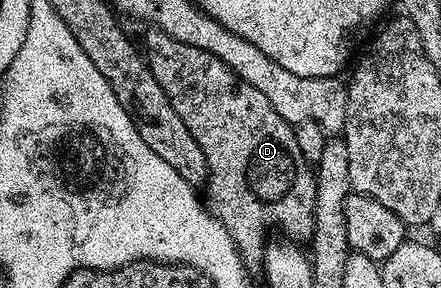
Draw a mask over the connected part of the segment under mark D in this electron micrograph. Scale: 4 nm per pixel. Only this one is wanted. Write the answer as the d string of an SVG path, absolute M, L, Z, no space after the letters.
M151 28L148 31L147 50L145 46L147 66L205 154L208 161L205 205L235 241L243 263L249 268L262 263L269 241L267 233L271 229L280 230L283 233L280 235L296 244L306 243L315 227L315 172L303 158L295 126L284 120L273 104L269 104L269 96L265 96L265 92L257 92L253 84L237 76L224 62L217 60L217 56L201 48L181 44L181 40L173 40L173 36L160 30Z

